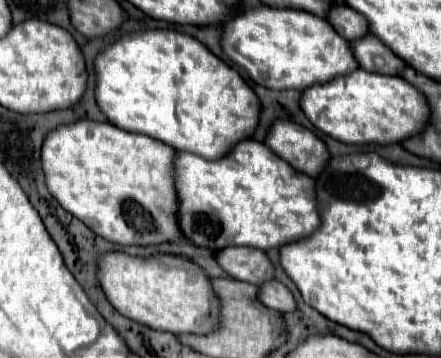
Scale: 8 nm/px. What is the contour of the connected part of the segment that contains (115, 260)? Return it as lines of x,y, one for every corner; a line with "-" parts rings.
123,252
105,254
99,260
99,282
109,298
109,302
119,310
123,316
145,324
153,330
171,332
171,334
209,334
219,326
219,298
211,286
211,278
205,270
185,256
167,256
159,254
153,258
135,258

